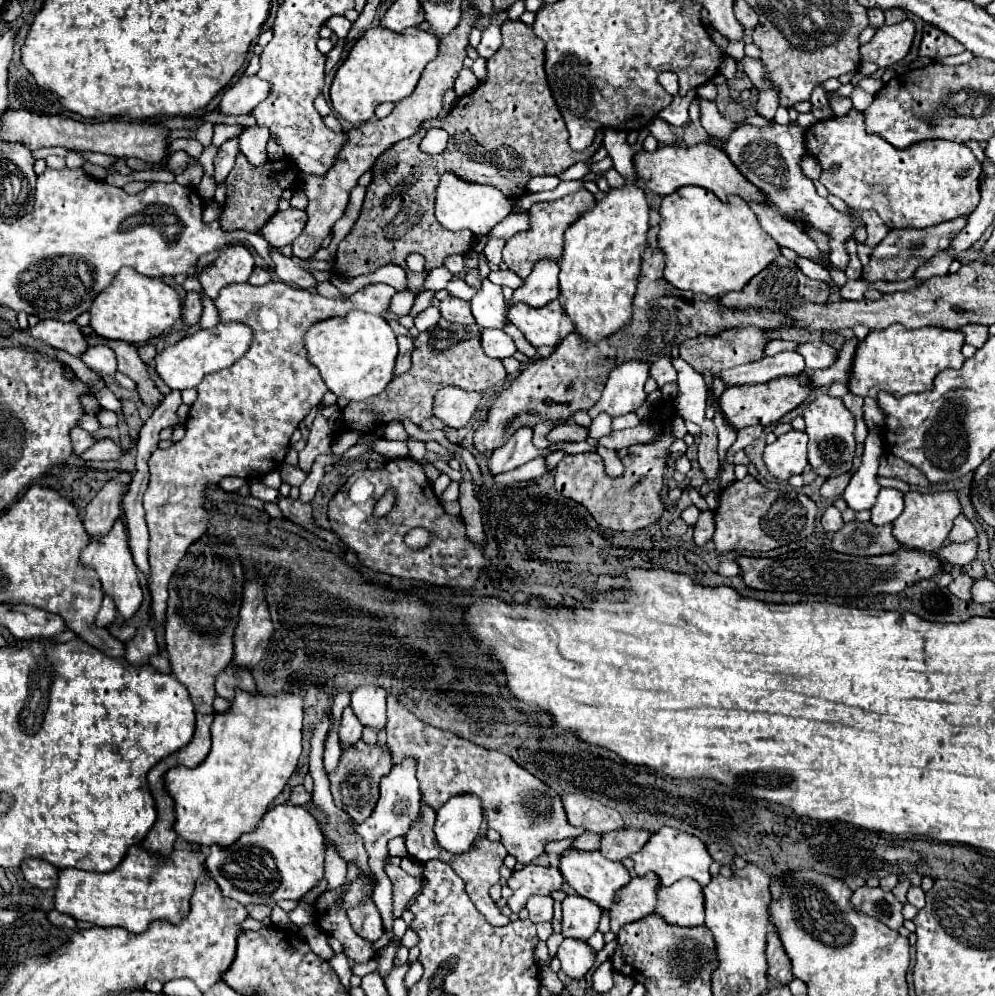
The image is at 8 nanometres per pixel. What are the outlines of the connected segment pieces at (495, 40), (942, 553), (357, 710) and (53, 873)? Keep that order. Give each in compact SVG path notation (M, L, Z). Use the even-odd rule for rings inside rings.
M488 26L488 28L484 28L482 30L482 40L480 40L480 44L476 46L476 50L478 50L478 54L482 56L482 58L490 58L490 56L494 56L496 54L496 50L500 48L500 44L502 44L502 36L500 36L500 26Z
M968 540L962 544L948 544L938 550L940 560L944 562L944 570L950 572L952 566L966 566L976 558L978 552L978 540Z
M360 686L352 692L352 710L356 718L376 734L386 724L386 692L378 686Z
M30 858L30 860L24 860L24 866L20 866L24 878L32 884L32 886L38 886L42 890L48 890L48 888L54 888L56 882L58 882L58 868L52 866L50 862L44 862L44 860L38 860L38 858Z

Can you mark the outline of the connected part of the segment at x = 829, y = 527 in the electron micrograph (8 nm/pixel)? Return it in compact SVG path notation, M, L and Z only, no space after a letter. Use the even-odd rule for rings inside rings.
M830 506L824 516L822 516L822 526L826 532L838 532L844 526L844 520L840 516L840 510L836 510L834 506Z

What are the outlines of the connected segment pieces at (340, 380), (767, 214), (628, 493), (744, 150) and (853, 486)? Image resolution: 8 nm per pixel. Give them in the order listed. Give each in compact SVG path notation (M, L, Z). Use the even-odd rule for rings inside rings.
M348 312L346 316L334 316L324 322L318 322L306 332L306 350L308 350L312 364L318 366L320 376L324 378L328 390L346 400L362 402L372 396L378 396L394 378L394 366L396 366L396 356L398 356L396 334L388 326L388 322L380 316L376 318L376 316L368 316L364 312Z
M750 204L750 208L756 212L762 228L780 246L792 248L802 258L810 258L812 252L816 252L816 248L812 248L812 240L808 240L808 236L804 236L804 230L798 224L794 224L792 220L784 218L776 208L766 208L766 206L758 206L758 204Z
M660 398L660 404L652 406L650 424L660 426L660 434L652 442L634 444L634 446L618 450L618 458L624 464L624 474L618 478L612 478L606 474L604 460L596 452L584 452L584 454L562 458L556 466L556 490L562 496L572 498L574 502L586 506L588 512L594 516L594 520L610 530L634 532L634 530L646 528L652 522L660 520L664 512L660 490L664 486L664 474L666 474L668 460L672 458L670 446L676 440L670 430L672 416L674 416L674 400Z
M740 124L738 128L730 132L730 136L724 142L716 138L710 138L708 142L724 150L728 158L734 162L734 166L752 184L756 184L784 216L792 216L800 210L804 212L804 220L808 220L812 228L818 228L820 232L826 232L828 236L832 236L832 252L830 252L832 266L838 270L846 270L848 252L844 248L844 240L854 234L856 222L852 222L848 216L834 210L830 202L816 192L812 180L802 174L800 170L800 158L804 154L804 128L802 126L772 124L766 128L758 128L752 124Z
M870 432L864 442L862 466L852 476L850 484L846 486L842 498L846 500L848 508L860 512L874 506L876 494L880 490L876 476L878 476L878 456L884 452L884 442L878 432Z

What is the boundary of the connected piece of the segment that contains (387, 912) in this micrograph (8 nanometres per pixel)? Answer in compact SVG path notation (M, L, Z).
M404 760L404 764L396 766L390 770L388 776L384 776L384 780L380 782L380 798L378 798L378 804L374 808L374 812L370 814L370 818L362 824L356 826L356 832L362 836L364 840L364 848L368 852L368 866L376 878L376 888L374 888L374 904L382 916L382 922L384 922L384 930L386 934L390 936L390 942L376 952L376 956L372 958L376 964L378 964L378 974L382 978L386 978L390 974L390 970L394 968L392 960L400 948L400 942L394 940L394 914L392 914L392 894L394 894L394 888L392 888L392 880L388 878L386 870L384 870L384 864L386 864L386 858L388 858L388 842L396 836L404 836L408 834L412 822L416 822L420 818L420 790L418 790L418 780L416 780L416 764L412 764L412 760Z

